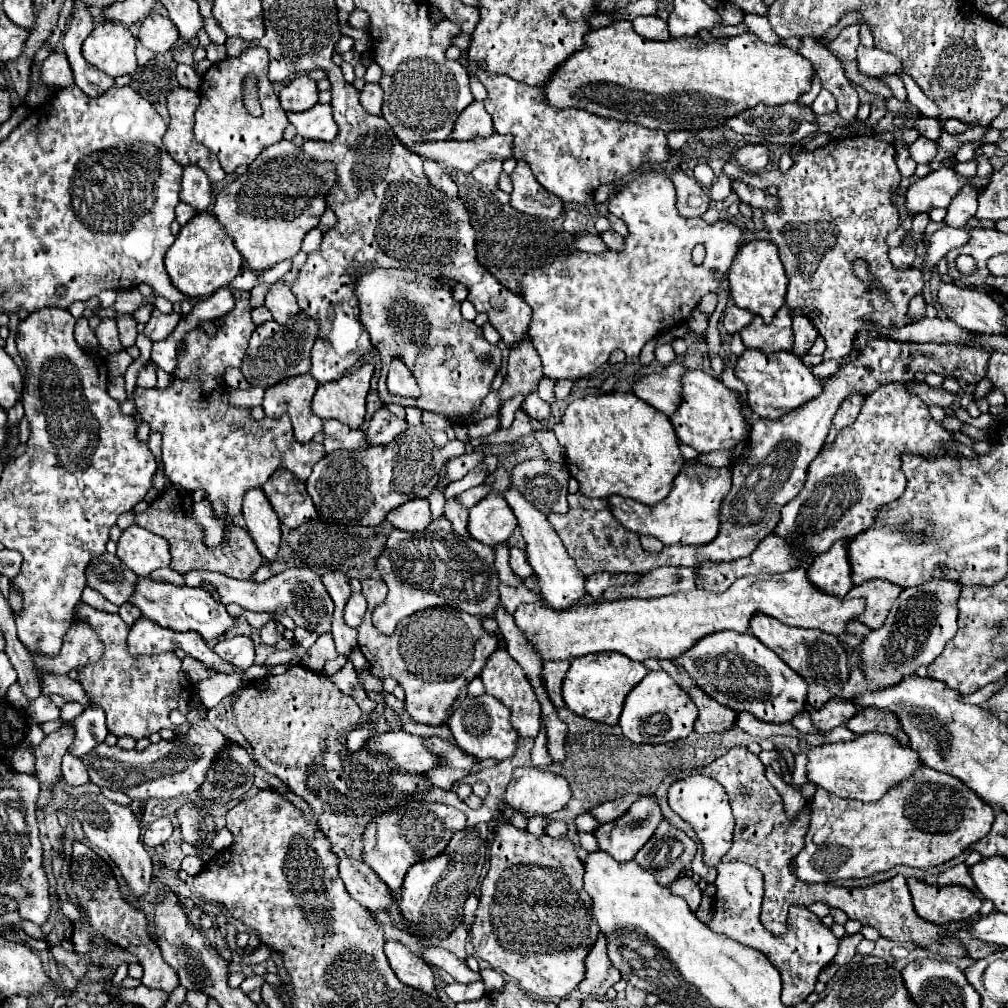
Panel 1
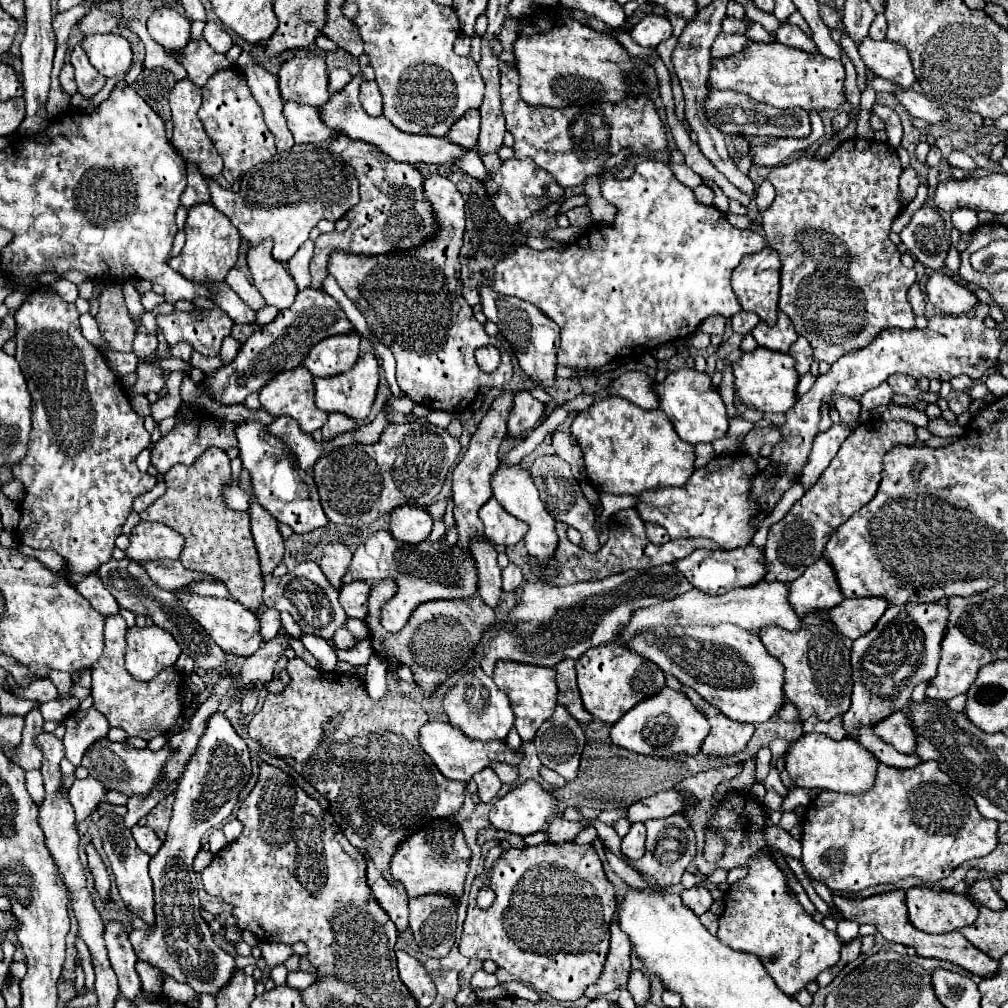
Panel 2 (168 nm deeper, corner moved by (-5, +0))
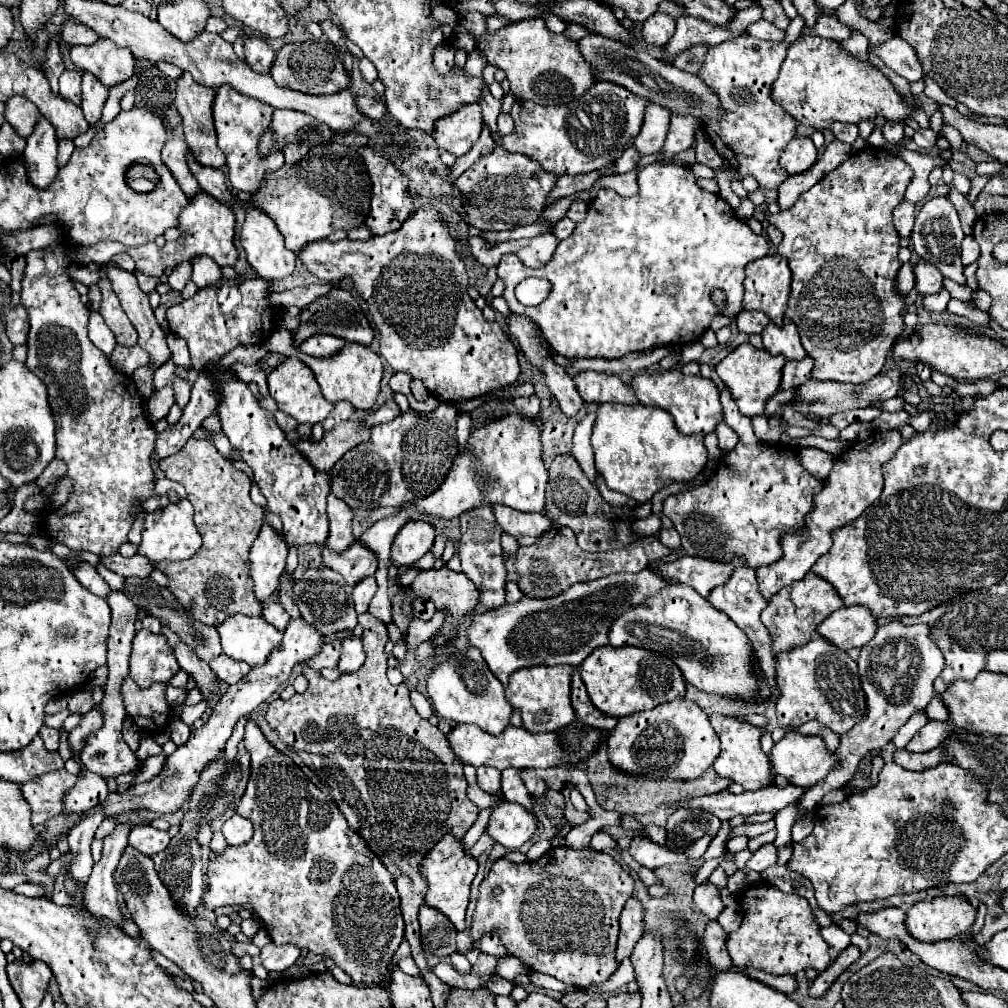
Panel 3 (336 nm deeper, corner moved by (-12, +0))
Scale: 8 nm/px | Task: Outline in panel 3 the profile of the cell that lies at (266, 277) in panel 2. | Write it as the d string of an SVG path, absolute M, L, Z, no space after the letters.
M254 206L246 208L246 222L244 222L242 232L240 232L240 242L242 242L242 246L244 246L248 264L250 264L260 276L264 276L266 280L278 282L278 280L284 280L286 276L292 274L294 262L296 262L296 254L290 252L290 250L284 246L284 236L282 236L280 230L276 228L276 224L270 220L270 216L268 216L266 212L262 212L260 208L254 208Z

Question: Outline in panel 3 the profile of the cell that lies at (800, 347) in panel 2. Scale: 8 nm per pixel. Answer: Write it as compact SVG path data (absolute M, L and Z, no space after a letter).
M804 358L800 362L784 364L780 390L790 390L790 388L802 386L806 380L810 380L810 368L812 368L812 360L810 358Z

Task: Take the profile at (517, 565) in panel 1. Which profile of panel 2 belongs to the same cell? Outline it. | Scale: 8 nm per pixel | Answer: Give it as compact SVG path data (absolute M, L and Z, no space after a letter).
M509 564L505 570L503 570L503 590L505 592L513 592L515 588L519 588L523 582L523 572L517 564Z

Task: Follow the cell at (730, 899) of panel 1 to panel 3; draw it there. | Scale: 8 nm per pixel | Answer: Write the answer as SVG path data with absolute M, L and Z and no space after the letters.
M760 884L760 888L748 888L742 892L740 902L744 906L744 920L740 928L728 934L728 954L736 966L754 966L770 974L796 974L802 968L826 970L832 962L828 944L818 932L818 924L812 918L812 910L806 898L798 894L784 894L776 886Z

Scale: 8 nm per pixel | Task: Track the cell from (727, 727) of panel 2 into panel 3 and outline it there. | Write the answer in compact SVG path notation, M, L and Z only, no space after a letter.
M710 716L710 722L722 742L722 752L714 762L714 770L718 772L718 776L742 784L744 790L760 790L760 788L772 786L774 774L770 770L770 760L760 748L762 730L752 726L750 722L740 722L736 718L728 718L728 716Z

